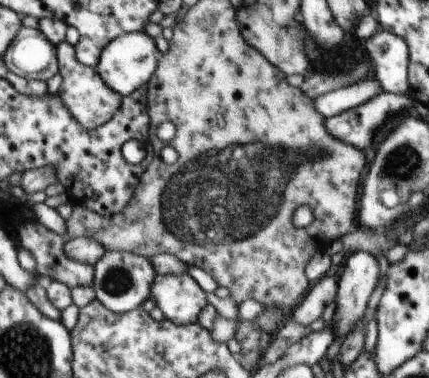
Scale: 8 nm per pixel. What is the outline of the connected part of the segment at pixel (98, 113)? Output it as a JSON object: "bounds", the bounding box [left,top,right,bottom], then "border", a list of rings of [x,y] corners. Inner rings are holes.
{"bounds":[56,40,124,129],"border":[[[66,40],[59,43],[56,47],[57,58],[59,61],[59,73],[62,76],[62,84],[58,95],[67,108],[73,113],[73,116],[86,129],[96,129],[102,124],[109,122],[113,115],[121,109],[121,103],[124,97],[109,86],[101,78],[97,68],[87,66],[76,58],[74,45],[69,44]]]}

